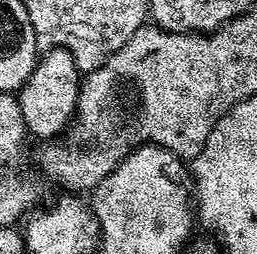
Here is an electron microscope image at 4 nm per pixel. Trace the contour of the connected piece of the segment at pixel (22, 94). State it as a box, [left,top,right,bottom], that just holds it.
[17,49,81,139]

